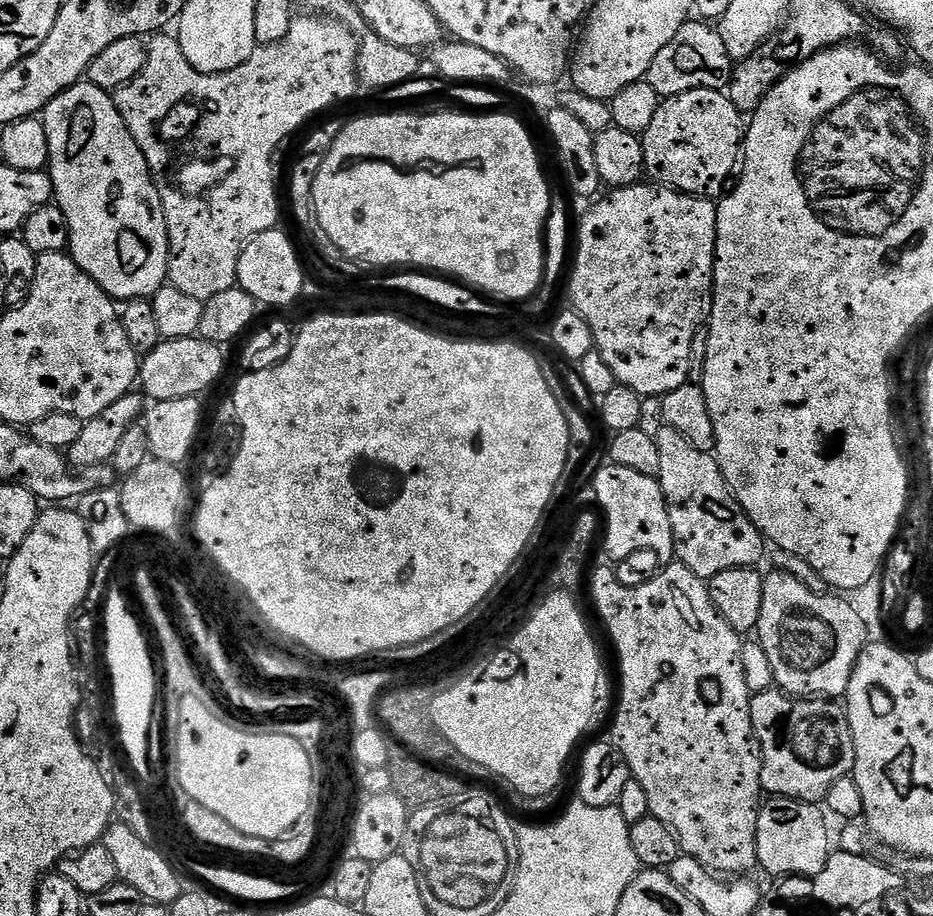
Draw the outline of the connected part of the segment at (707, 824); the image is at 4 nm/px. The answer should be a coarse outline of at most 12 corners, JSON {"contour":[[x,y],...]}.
{"contour":[[669,563],[592,576],[611,739],[713,874],[757,867],[745,641]]}

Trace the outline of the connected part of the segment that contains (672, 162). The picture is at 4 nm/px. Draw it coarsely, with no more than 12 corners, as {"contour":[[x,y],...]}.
{"contour":[[723,91],[661,99],[644,171],[719,197],[746,124]]}

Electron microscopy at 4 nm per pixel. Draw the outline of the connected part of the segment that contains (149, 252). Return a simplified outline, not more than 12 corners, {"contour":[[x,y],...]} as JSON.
{"contour":[[115,99],[42,113],[67,251],[107,296],[168,279],[152,171]]}

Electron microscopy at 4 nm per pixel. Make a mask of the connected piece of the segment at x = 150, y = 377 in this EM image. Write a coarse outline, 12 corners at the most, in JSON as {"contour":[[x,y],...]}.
{"contour":[[161,339],[138,377],[153,401],[200,396],[223,374],[209,340]]}

